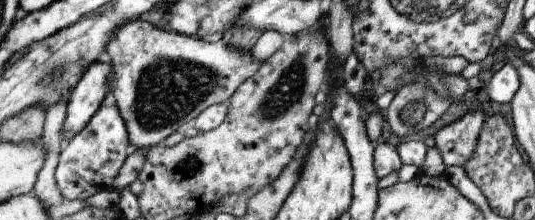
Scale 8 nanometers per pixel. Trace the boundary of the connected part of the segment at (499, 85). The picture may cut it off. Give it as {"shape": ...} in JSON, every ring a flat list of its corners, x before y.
{"shape":[[504,62,498,71,486,78,486,93,489,101,509,103,519,86,519,75,510,62]]}

